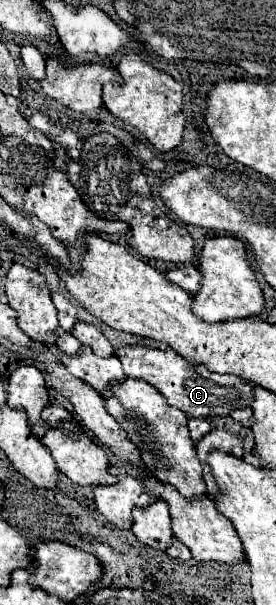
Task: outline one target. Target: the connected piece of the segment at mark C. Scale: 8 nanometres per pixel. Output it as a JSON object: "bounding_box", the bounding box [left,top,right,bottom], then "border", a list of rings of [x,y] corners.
{"bounding_box":[115,346,255,418],"border":[[[125,346],[123,350],[115,352],[123,364],[123,370],[129,378],[145,380],[147,384],[155,386],[165,398],[167,404],[181,408],[187,416],[193,418],[217,418],[229,416],[237,408],[251,408],[255,402],[253,386],[237,376],[231,374],[215,374],[203,366],[189,364],[183,356],[175,354],[175,350],[165,348],[141,348],[141,346]]]}

